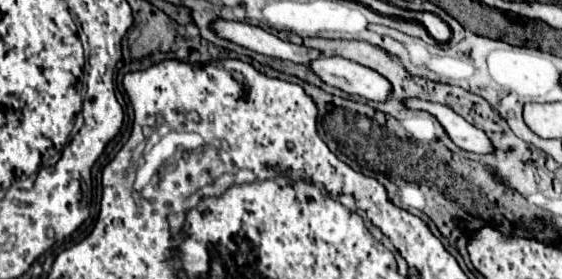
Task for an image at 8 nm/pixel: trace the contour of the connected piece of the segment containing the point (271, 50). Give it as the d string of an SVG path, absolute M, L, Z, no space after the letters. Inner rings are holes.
M216 21L214 31L230 39L232 43L238 43L250 51L268 55L268 57L278 57L286 59L292 63L312 63L318 59L322 53L316 49L308 49L304 45L294 45L290 41L282 41L280 37L264 31L262 27L248 25L248 23L238 23L238 21Z

